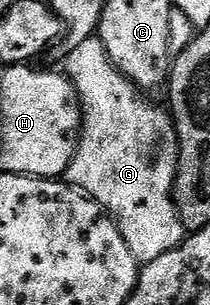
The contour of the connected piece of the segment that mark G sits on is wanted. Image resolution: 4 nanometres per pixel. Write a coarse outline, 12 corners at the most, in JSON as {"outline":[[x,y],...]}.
{"outline":[[94,36],[64,73],[81,101],[67,181],[139,264],[187,237],[172,117]]}

